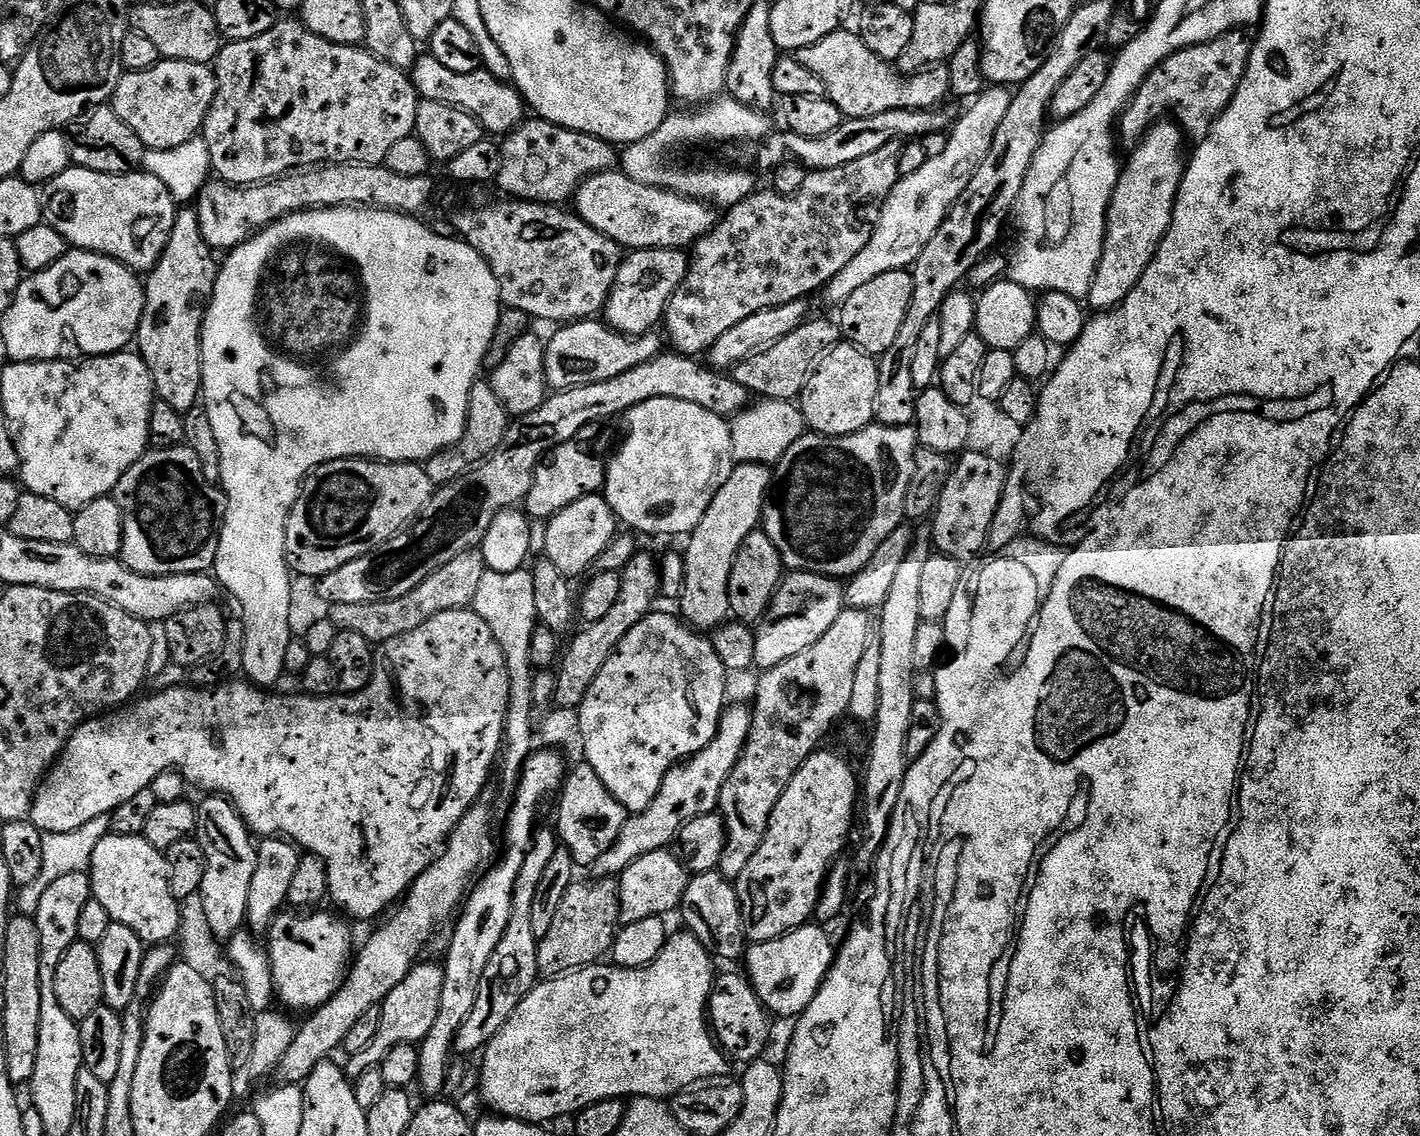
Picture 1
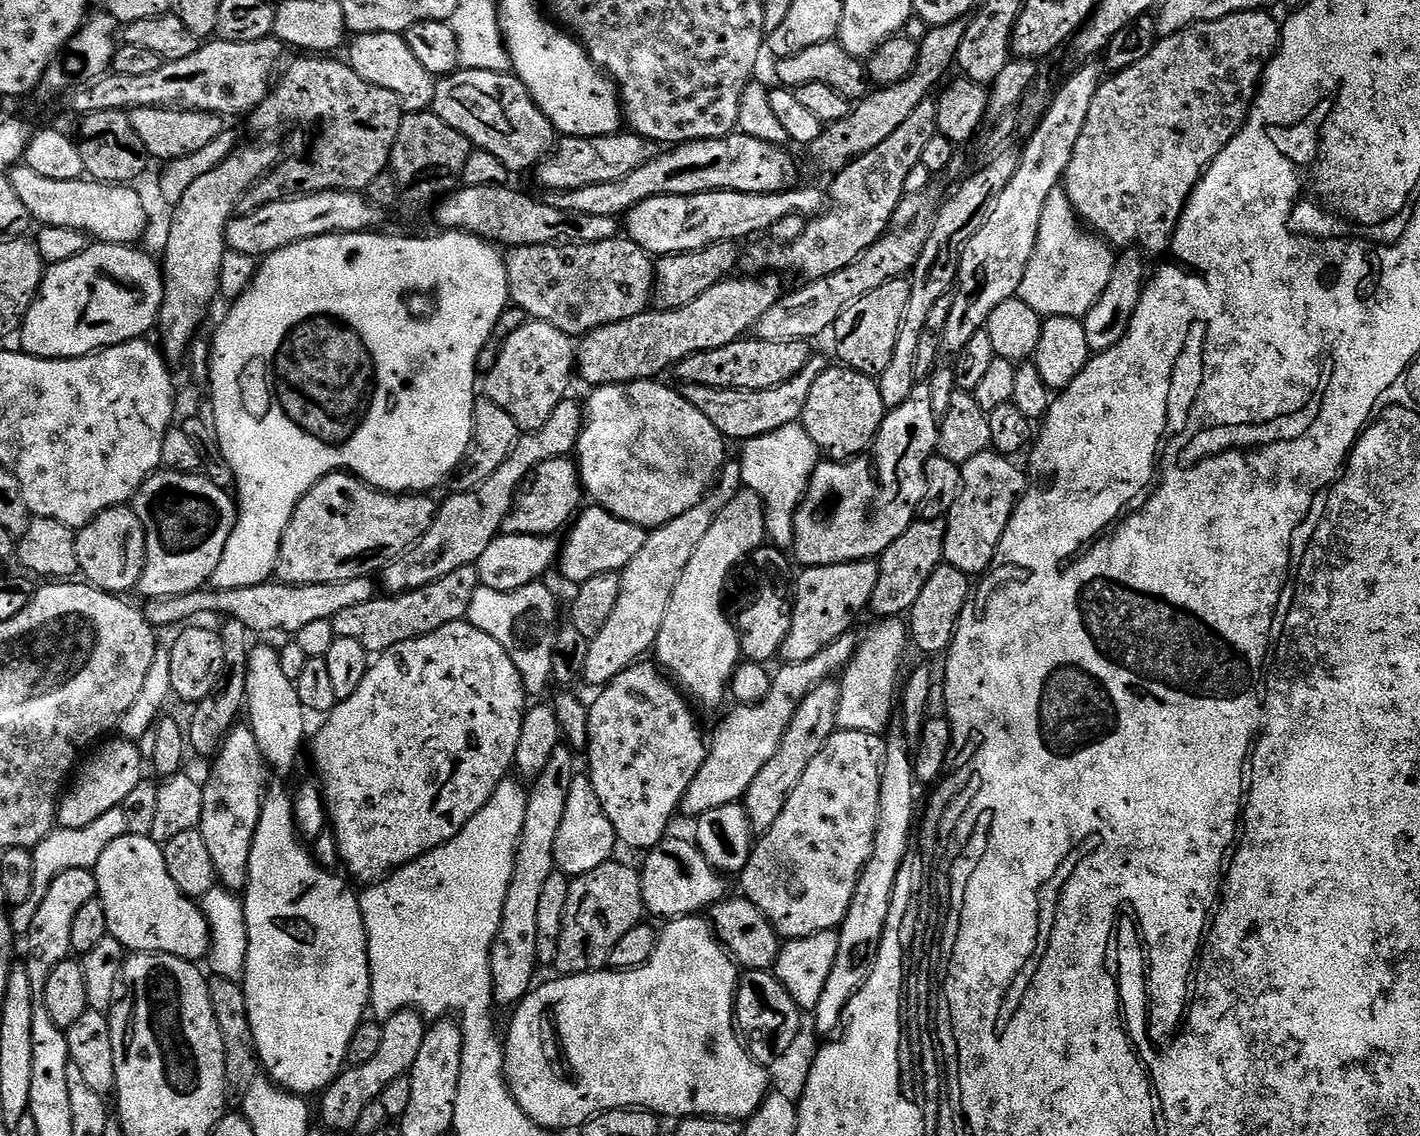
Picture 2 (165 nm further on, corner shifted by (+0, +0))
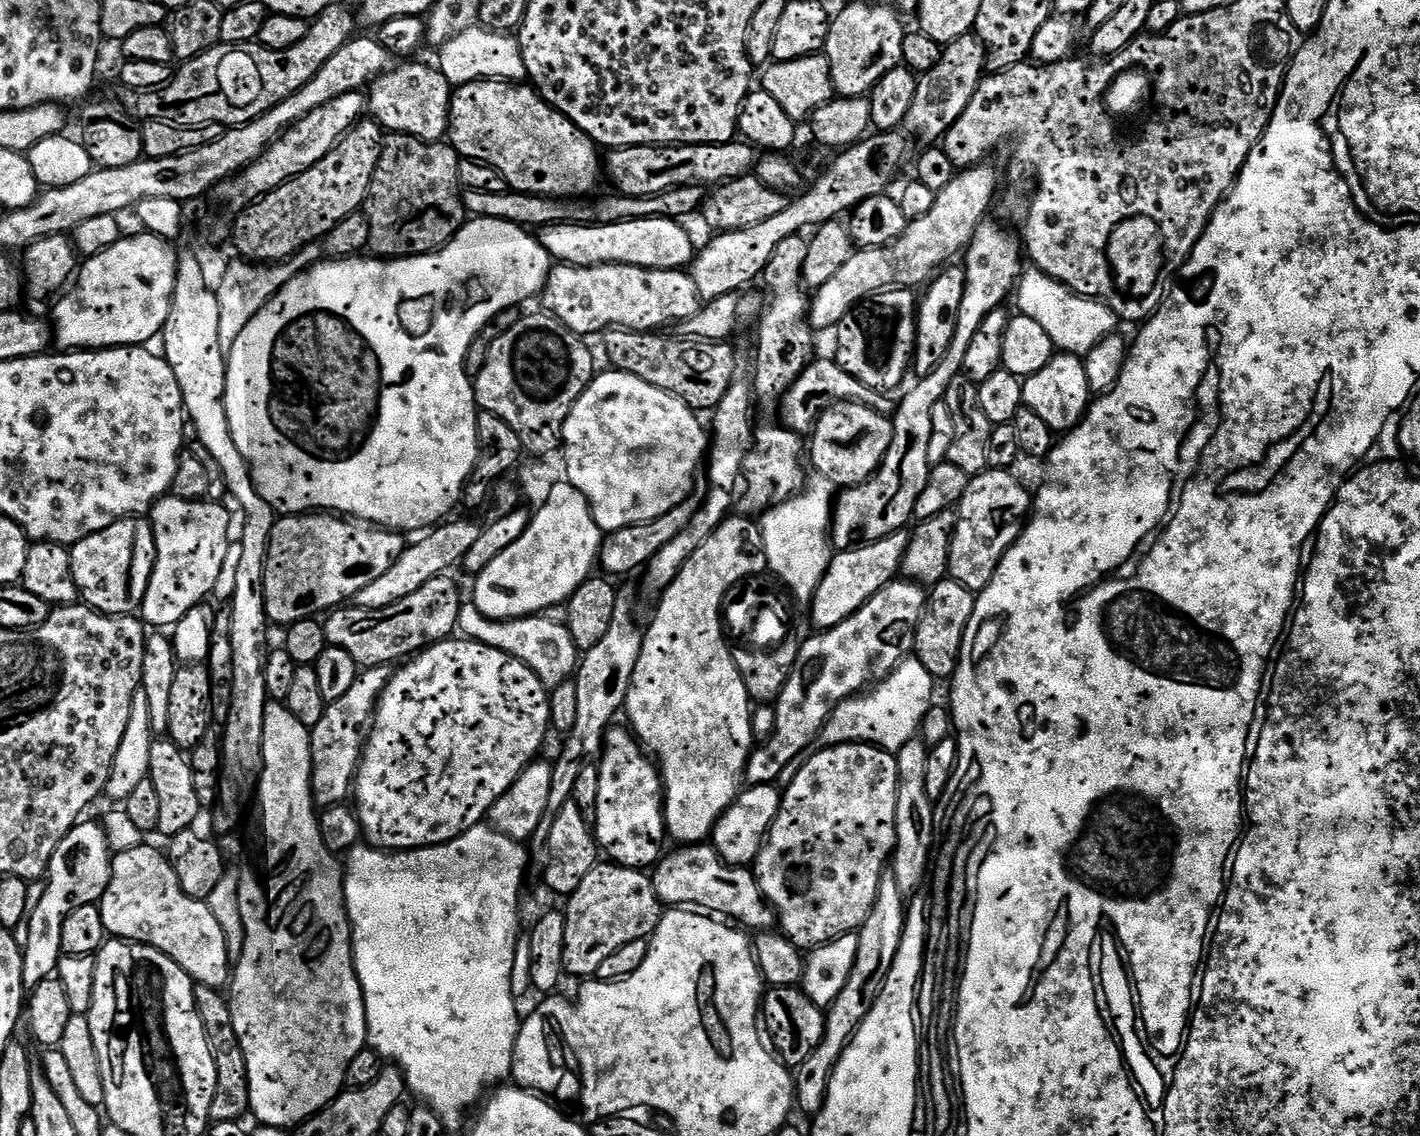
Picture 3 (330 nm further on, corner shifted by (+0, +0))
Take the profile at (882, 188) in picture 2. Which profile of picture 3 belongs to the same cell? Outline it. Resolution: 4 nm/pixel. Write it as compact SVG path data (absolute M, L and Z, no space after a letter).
M969 34L943 45L937 64L916 81L914 102L910 102L906 121L907 131L913 137L916 135L920 140L928 140L924 142L939 141L950 126L962 118L962 110L970 106L970 98L974 98L974 90L978 90L985 75L984 47L977 36Z

